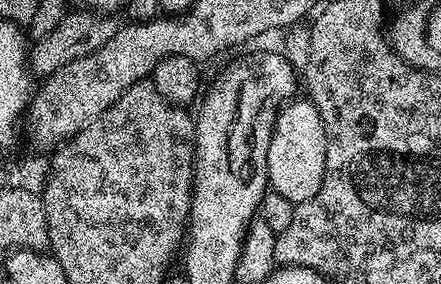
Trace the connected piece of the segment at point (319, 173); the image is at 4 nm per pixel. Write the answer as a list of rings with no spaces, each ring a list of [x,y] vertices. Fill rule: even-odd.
[[[309,99],[299,100],[292,100],[282,106],[275,116],[267,156],[267,179],[270,188],[277,195],[285,195],[285,199],[289,199],[295,206],[313,199],[313,195],[321,191],[327,154],[325,127],[317,107]]]

